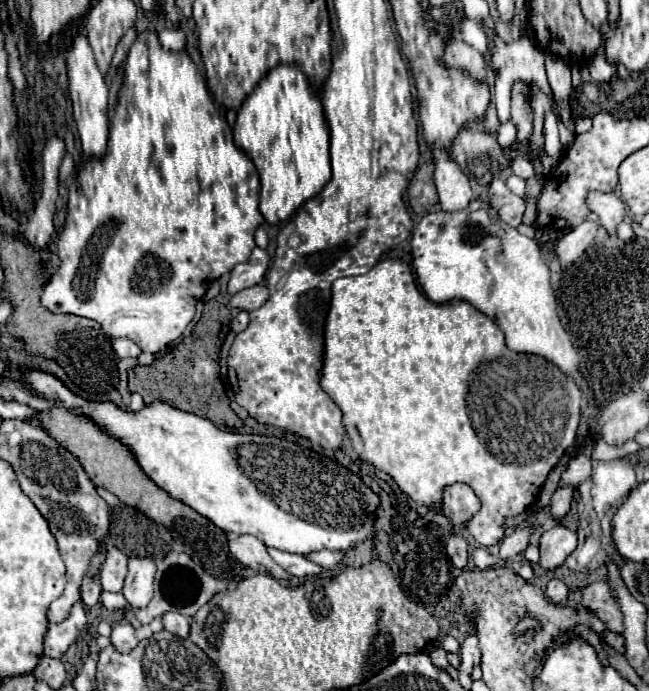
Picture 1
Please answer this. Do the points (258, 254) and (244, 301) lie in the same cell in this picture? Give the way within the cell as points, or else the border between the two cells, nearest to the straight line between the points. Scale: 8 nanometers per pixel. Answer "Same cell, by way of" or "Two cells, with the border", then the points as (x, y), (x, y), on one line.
Two cells, with the border (232, 296), (236, 295), (236, 293), (239, 293), (240, 291), (243, 291), (244, 289), (248, 289), (248, 287), (254, 287), (254, 285), (265, 283)

